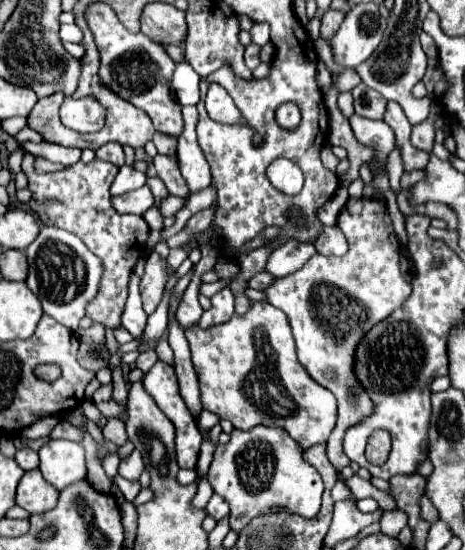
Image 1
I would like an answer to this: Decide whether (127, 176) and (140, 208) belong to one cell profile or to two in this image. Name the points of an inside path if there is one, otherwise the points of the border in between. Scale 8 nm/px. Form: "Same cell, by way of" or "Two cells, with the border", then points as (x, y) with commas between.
Two cells, with the border (112, 196), (124, 195), (126, 192), (134, 191), (135, 189), (140, 189), (141, 187), (143, 187), (143, 185), (146, 184)

